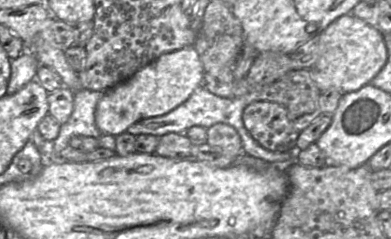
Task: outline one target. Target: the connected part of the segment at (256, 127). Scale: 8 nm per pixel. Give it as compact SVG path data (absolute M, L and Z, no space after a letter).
M271 101L252 102L244 108L242 121L253 139L265 149L273 152L287 152L296 148L299 132L291 124L287 110L282 105Z

